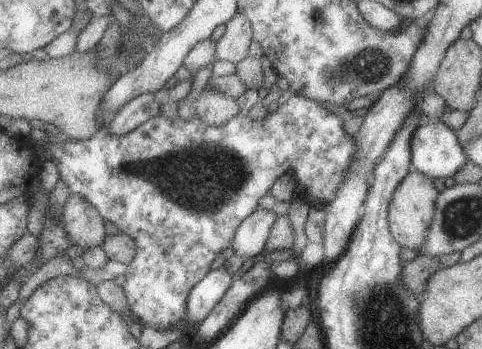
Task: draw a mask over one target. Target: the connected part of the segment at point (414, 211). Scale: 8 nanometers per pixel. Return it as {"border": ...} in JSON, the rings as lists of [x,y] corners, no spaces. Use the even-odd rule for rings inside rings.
{"border":[[[417,171],[407,172],[407,175],[397,185],[397,189],[391,195],[387,212],[388,227],[393,239],[400,247],[407,247],[413,251],[419,251],[425,237],[429,223],[433,219],[435,199],[439,192],[435,189],[431,178]]]}

